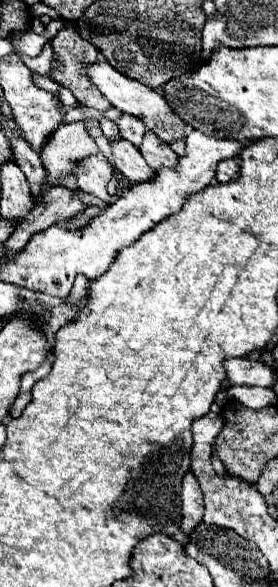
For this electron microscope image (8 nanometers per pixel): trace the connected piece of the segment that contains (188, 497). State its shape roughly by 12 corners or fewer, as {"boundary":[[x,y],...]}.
{"boundary":[[191,471],[183,479],[183,525],[191,531],[203,519],[203,495]]}

